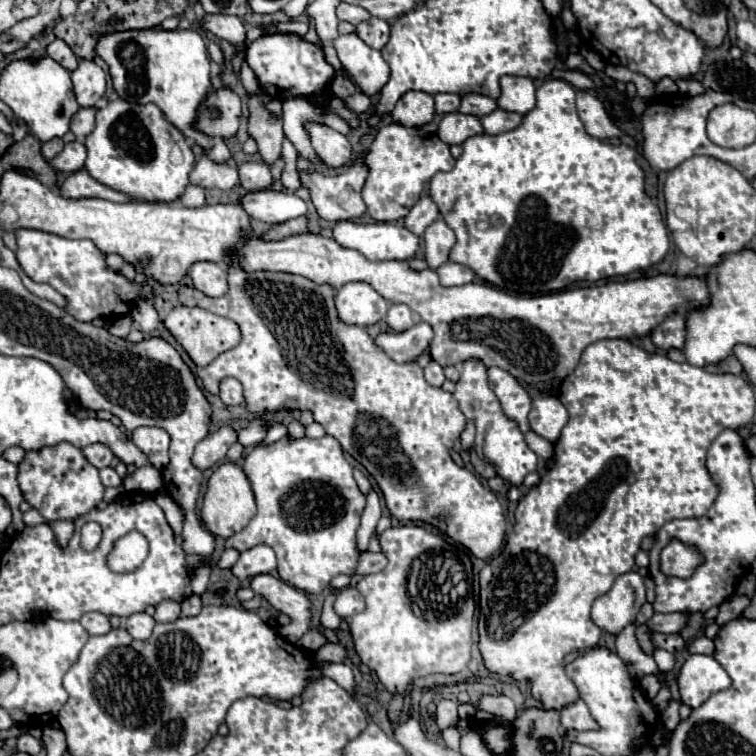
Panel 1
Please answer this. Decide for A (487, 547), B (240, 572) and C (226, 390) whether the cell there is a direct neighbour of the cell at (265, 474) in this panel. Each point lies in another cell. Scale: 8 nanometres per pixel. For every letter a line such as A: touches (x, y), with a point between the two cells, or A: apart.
A: touches (336, 440)
B: touches (266, 546)
C: apart

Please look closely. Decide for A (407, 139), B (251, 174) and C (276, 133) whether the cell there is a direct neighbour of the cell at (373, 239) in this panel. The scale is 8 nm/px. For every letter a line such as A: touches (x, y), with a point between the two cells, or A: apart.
A: touches (389, 222)
B: apart
C: apart

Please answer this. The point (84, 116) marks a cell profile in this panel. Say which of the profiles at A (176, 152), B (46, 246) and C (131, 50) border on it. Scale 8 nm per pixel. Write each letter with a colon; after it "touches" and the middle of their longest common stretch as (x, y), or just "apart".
A: touches (93, 128)
B: apart
C: apart

